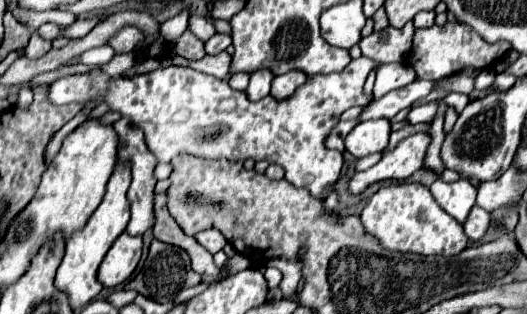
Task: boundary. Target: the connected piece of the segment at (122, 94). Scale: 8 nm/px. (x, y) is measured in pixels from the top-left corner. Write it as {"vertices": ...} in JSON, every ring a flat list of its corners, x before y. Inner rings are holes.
{"vertices":[[362,56,352,60,342,72,308,78,290,102,274,102,274,98,268,96,262,98,262,102,250,102,244,92,232,90,226,80,182,66,160,68,132,80,108,78,100,72,66,76,50,84,48,98,54,104,88,104,110,90,106,96,110,110,120,112,144,130,146,144,158,162,170,162,176,154,226,160,268,160,270,164,284,168,290,184,310,190,318,200,326,200,332,192,330,186,336,182,342,168,342,154,322,146,322,138,330,134,330,126,338,124,344,110,352,106,368,106,372,100,408,86,414,80,416,72,408,62,378,64],[372,70,376,70,376,84,372,96,368,96,364,92,364,82]]}

